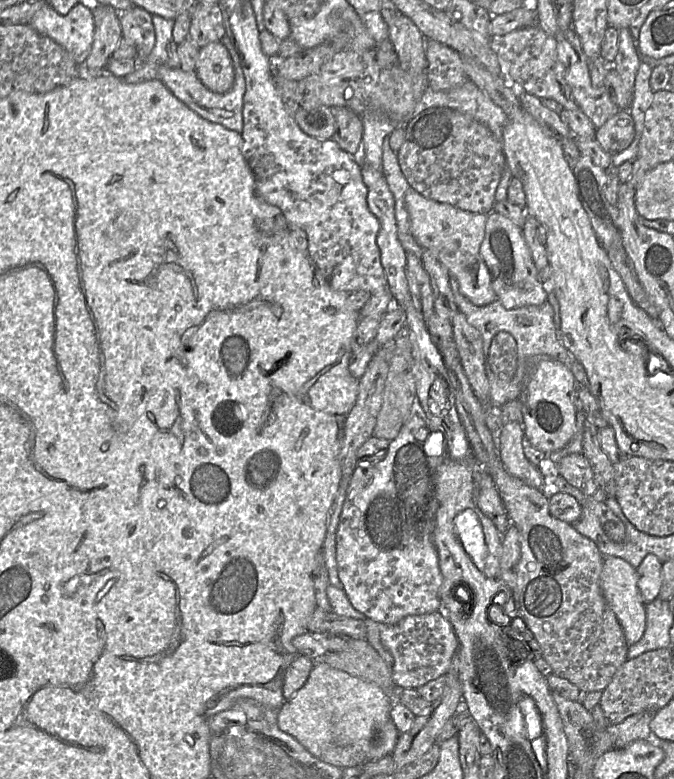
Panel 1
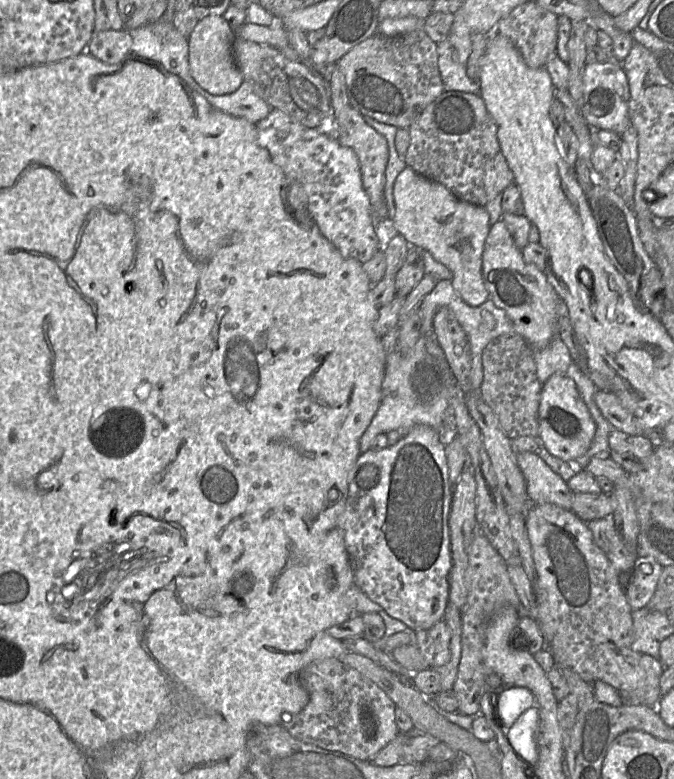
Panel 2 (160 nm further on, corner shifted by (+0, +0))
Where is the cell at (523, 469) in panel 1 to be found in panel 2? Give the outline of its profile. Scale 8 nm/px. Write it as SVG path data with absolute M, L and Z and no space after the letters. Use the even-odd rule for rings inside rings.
M533 452L516 455L517 464L524 475L526 490L532 503L550 503L571 510L573 492L560 475Z

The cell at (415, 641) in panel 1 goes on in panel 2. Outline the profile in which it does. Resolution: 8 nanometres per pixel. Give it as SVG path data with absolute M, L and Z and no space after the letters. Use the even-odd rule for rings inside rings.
M442 619L431 628L415 631L414 644L423 655L428 668L440 668L450 657L450 630Z

